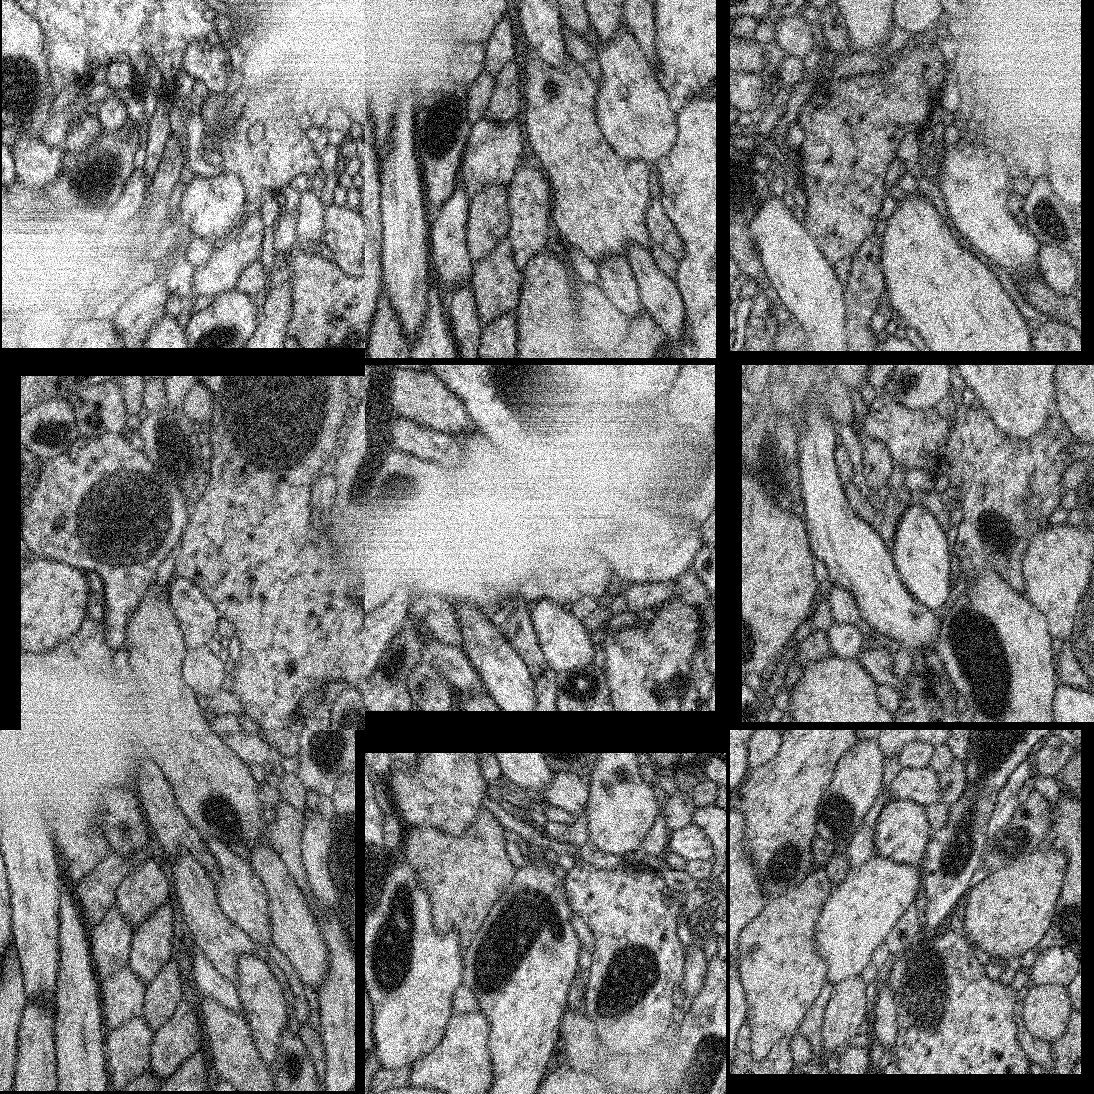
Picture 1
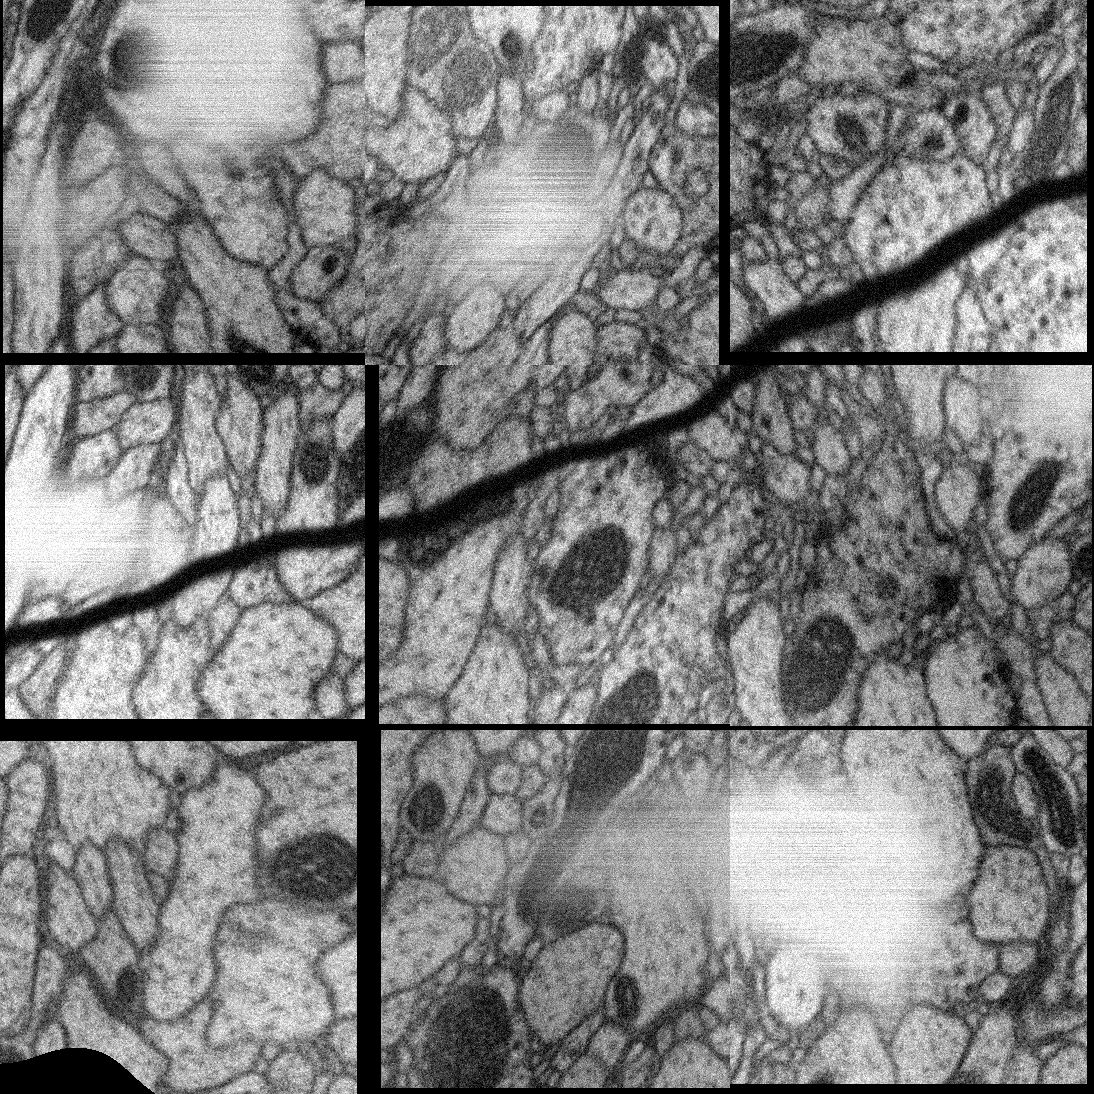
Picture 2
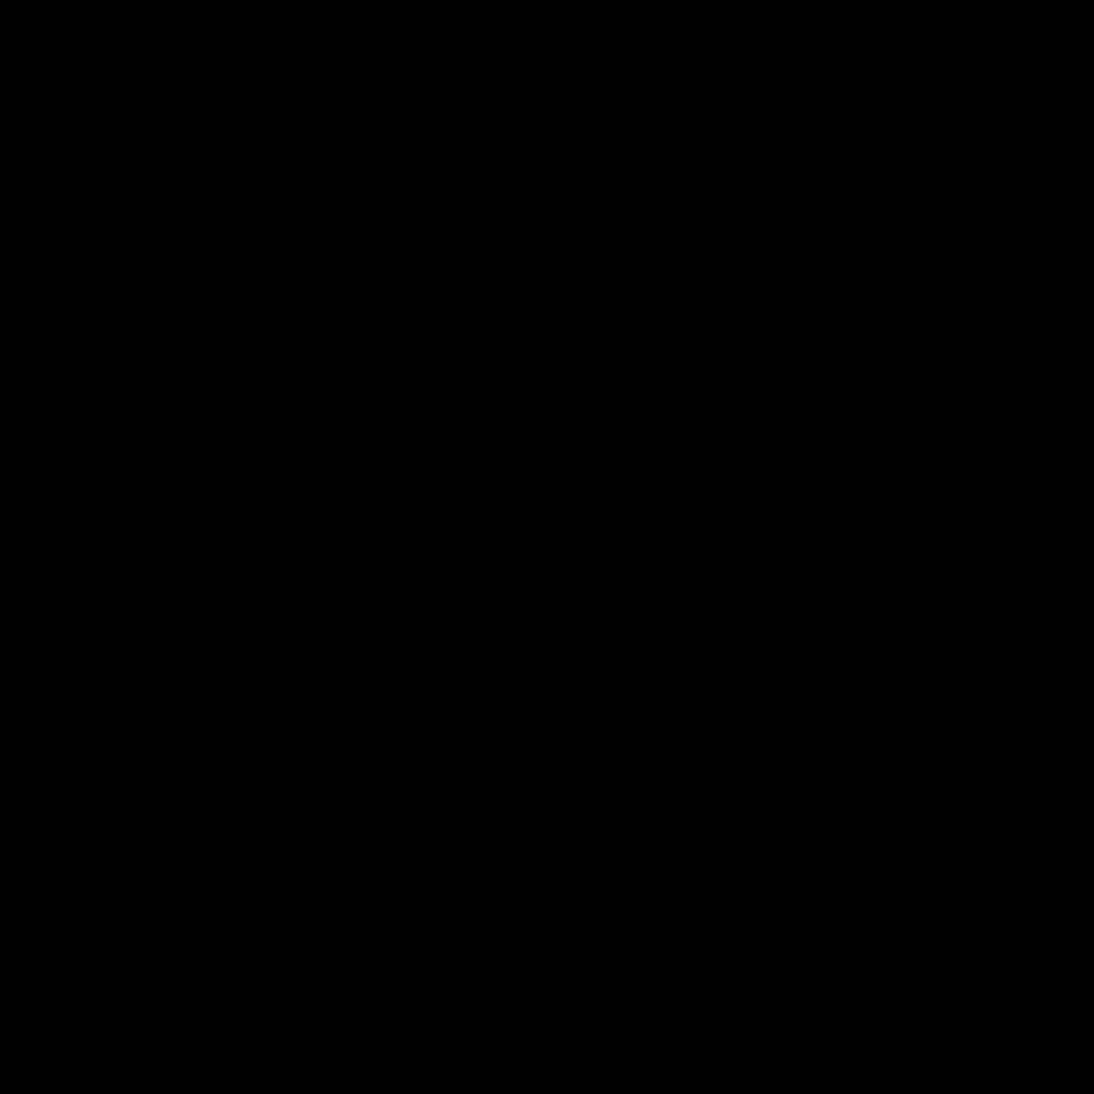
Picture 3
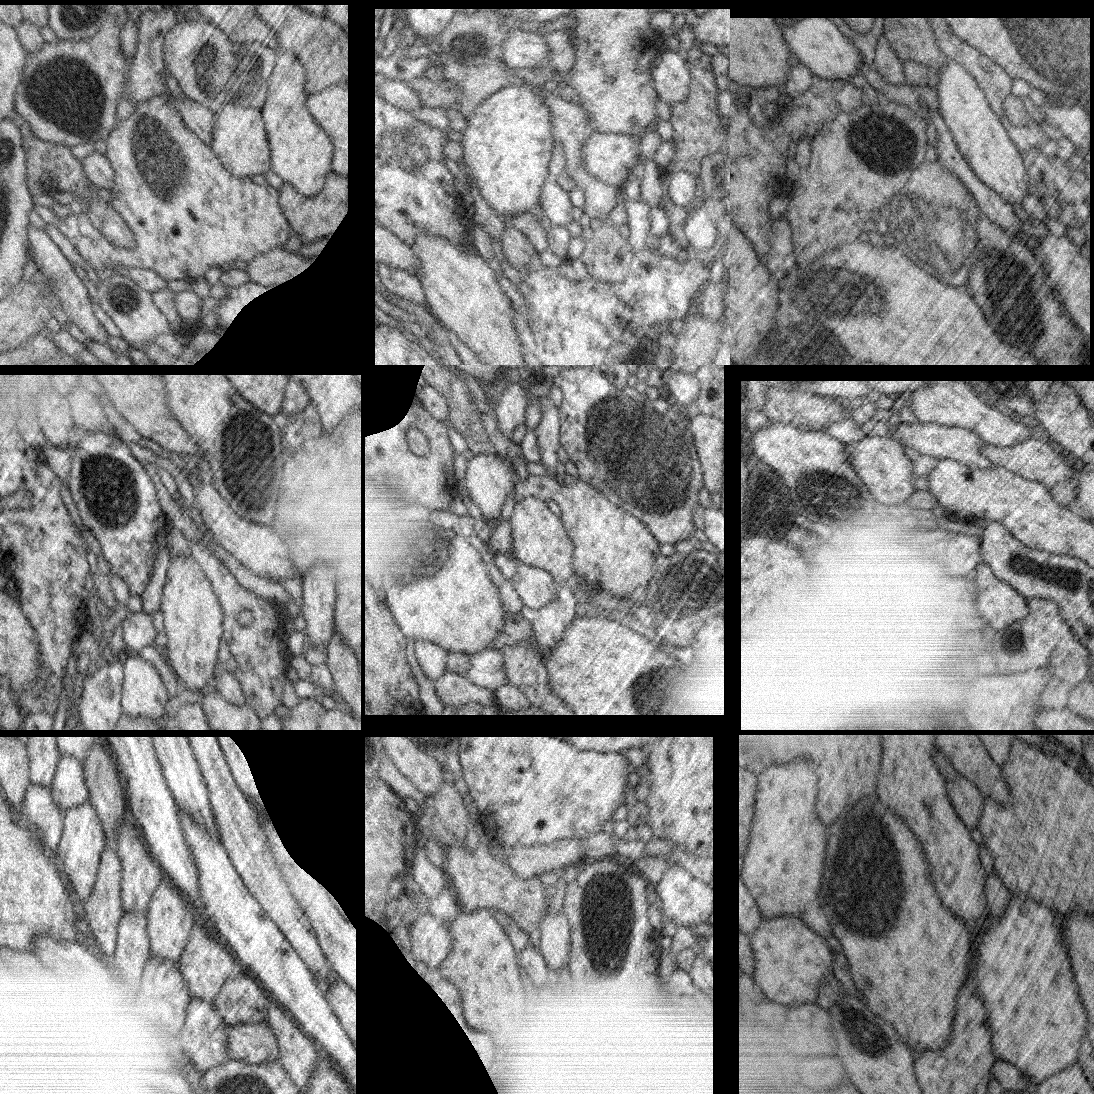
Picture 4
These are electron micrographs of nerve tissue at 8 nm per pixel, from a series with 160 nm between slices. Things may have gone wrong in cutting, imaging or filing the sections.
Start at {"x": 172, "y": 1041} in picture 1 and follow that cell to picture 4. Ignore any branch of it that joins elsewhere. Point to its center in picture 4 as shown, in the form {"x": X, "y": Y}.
{"x": 103, "y": 908}

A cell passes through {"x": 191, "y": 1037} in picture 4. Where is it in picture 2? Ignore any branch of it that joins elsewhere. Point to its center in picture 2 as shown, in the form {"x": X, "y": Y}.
{"x": 148, "y": 423}

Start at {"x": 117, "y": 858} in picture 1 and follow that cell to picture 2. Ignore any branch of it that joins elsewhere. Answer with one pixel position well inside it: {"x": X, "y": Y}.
{"x": 93, "y": 417}

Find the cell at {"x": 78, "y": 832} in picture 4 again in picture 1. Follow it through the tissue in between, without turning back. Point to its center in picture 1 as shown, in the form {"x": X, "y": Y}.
{"x": 482, "y": 4}

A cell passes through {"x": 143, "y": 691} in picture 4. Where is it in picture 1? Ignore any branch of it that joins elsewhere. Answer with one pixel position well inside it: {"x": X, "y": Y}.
{"x": 721, "y": 826}

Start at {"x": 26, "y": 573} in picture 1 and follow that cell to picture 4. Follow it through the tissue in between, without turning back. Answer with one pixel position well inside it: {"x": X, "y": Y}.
{"x": 507, "y": 148}

